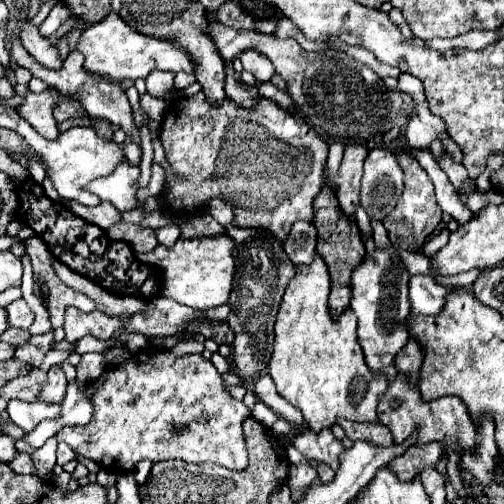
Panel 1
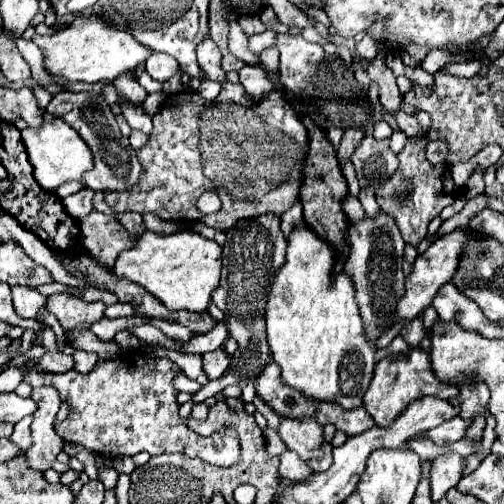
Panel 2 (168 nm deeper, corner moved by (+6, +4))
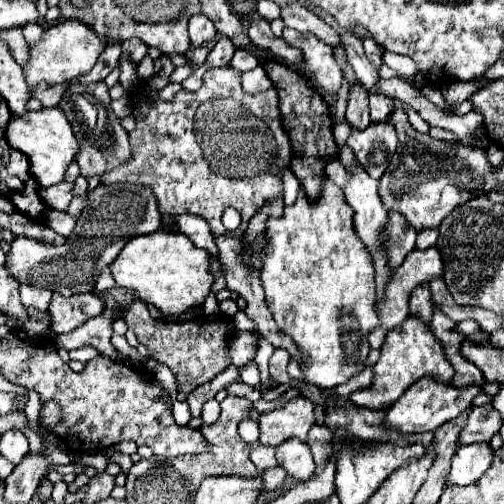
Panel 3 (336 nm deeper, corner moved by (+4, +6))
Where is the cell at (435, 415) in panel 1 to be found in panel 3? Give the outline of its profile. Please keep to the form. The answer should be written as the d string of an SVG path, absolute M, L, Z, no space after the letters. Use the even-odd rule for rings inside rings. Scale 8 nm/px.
M409 318L407 322L403 322L403 326L397 326L395 330L391 330L391 334L387 334L381 346L381 358L373 366L371 386L349 394L349 398L353 404L369 410L387 410L419 378L433 376L439 382L449 384L453 380L453 374L455 370L451 370L451 364L443 358L443 348L439 346L439 342L435 342L429 326L417 318Z

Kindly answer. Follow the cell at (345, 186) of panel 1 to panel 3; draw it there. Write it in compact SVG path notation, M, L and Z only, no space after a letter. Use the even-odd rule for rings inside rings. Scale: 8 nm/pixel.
M355 82L353 90L351 90L351 98L347 104L347 122L349 122L351 130L365 130L371 124L367 92L361 88L359 82Z

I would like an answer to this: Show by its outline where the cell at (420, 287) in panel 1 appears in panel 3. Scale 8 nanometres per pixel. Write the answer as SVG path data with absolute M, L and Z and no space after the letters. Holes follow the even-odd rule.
M389 214L387 222L387 246L391 246L391 266L399 268L409 252L415 250L415 230L403 222L401 214Z

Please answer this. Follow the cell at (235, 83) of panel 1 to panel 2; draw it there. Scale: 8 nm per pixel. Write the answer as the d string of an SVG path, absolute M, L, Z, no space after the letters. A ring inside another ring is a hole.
M205 38L197 46L197 62L209 80L225 82L225 72L221 70L221 52L217 44L213 44L213 40Z

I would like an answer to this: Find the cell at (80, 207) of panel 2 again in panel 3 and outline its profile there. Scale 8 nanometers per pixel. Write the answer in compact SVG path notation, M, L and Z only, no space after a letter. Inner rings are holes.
M63 180L51 188L43 188L41 194L43 194L43 200L47 202L47 206L51 206L53 210L65 212L73 200L73 184Z

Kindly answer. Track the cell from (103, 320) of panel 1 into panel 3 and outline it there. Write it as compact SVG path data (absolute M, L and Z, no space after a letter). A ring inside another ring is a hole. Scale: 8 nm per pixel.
M53 294L49 304L51 314L51 330L55 334L65 334L81 326L85 320L95 318L103 312L105 304L95 294L75 294L75 296L61 296Z

